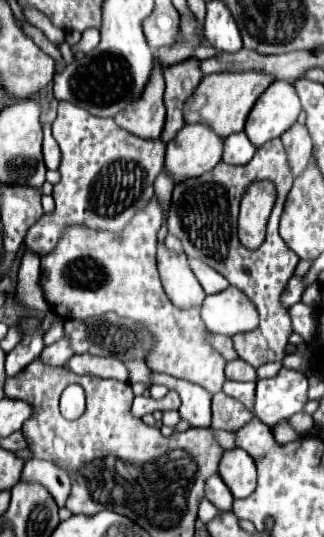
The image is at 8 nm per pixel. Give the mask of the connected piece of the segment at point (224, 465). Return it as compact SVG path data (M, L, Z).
M232 448L222 454L218 474L230 486L234 498L248 498L256 490L256 466L242 448Z

